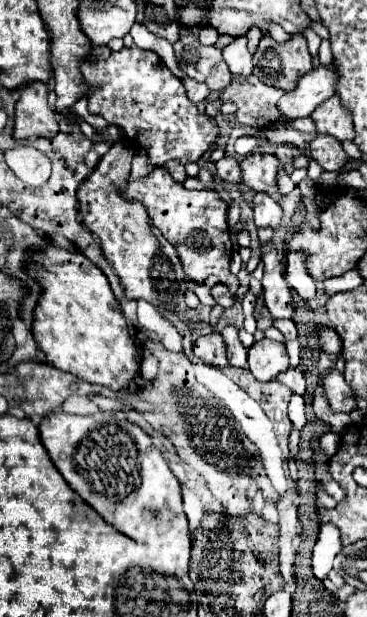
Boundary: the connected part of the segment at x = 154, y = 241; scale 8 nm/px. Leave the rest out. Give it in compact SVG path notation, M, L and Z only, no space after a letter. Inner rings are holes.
M121 142L111 145L93 173L77 189L79 213L83 223L101 239L101 251L113 265L129 299L145 299L163 311L185 317L183 265L175 247L151 223L141 201L129 201L121 195L121 189L127 189L133 157L134 149L130 145Z

